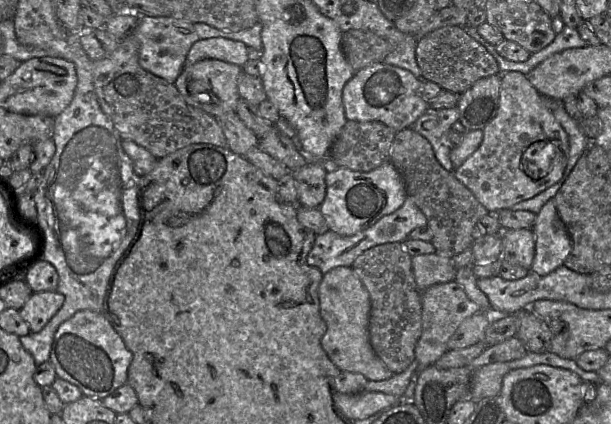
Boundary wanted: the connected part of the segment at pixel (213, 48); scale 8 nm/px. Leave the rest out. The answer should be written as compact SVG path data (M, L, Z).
M223 37L199 39L191 46L185 66L204 59L217 59L242 68L248 61L247 46L241 41Z

